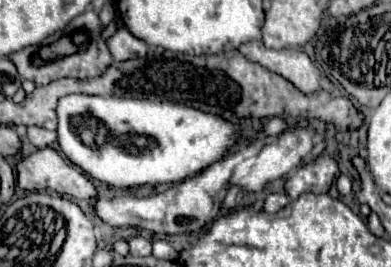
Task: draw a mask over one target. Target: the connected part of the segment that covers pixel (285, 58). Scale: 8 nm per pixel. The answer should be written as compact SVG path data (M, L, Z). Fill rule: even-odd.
M260 41L242 43L238 51L254 61L260 63L264 69L282 75L290 83L294 83L302 93L314 93L320 89L320 71L314 67L310 57L300 49L266 49Z

